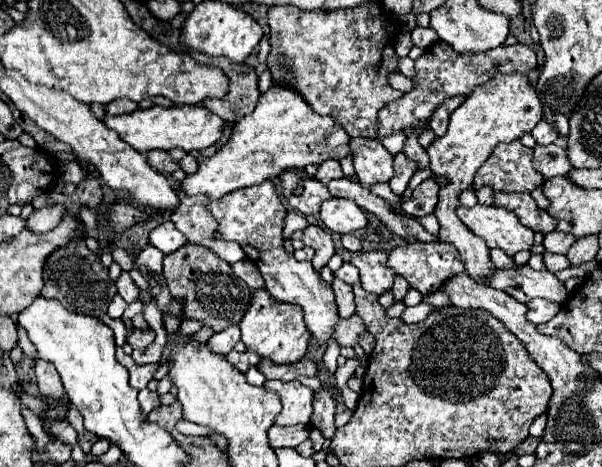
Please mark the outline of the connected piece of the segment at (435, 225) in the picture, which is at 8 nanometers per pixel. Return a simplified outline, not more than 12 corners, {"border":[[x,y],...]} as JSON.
{"border":[[434,213],[415,218],[427,232],[438,234],[440,225]]}

